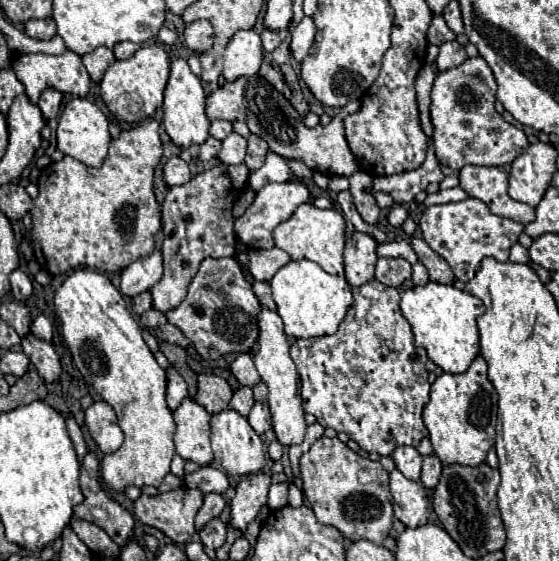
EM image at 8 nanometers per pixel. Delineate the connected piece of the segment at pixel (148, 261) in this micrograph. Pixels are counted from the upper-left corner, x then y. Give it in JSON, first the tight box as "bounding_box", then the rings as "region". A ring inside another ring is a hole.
{"bounding_box":[120,249,162,297],"region":[[[156,249],[152,255],[132,261],[122,271],[120,291],[128,297],[134,297],[156,285],[160,277],[162,277],[162,253]]]}

